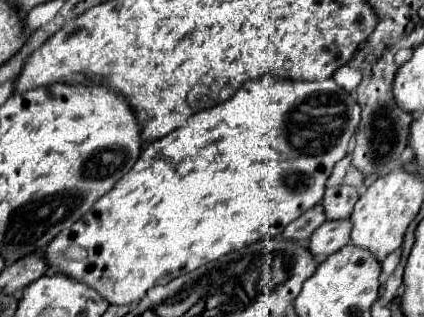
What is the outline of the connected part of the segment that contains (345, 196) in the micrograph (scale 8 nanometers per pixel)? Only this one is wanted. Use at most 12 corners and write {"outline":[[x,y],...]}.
{"outline":[[355,187],[327,189],[321,203],[327,219],[353,213],[359,193]]}

